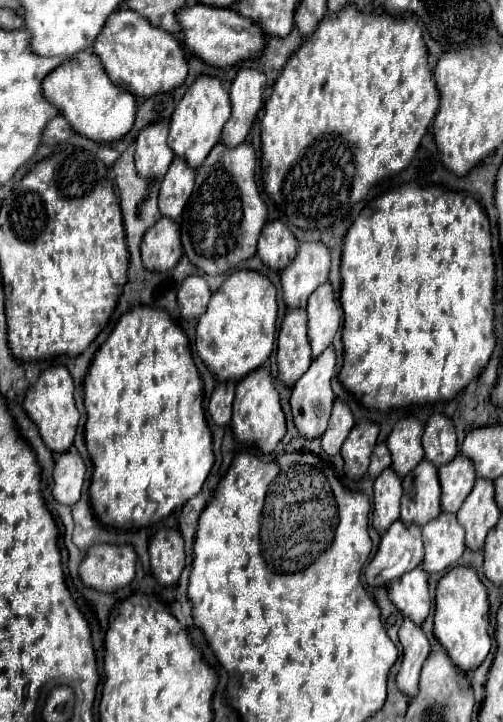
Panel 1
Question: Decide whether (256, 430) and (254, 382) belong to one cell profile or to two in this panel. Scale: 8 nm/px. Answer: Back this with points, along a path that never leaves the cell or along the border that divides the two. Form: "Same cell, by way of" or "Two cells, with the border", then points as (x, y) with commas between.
Same cell, by way of (249, 403), (251, 393)

